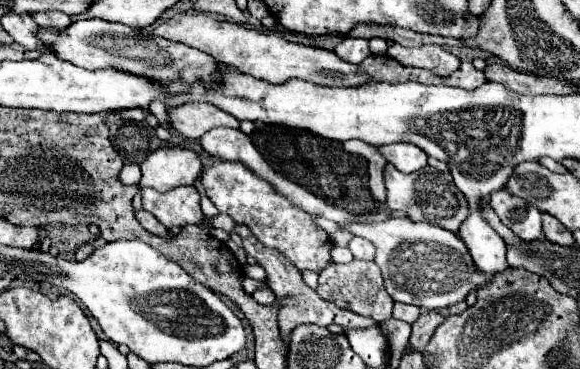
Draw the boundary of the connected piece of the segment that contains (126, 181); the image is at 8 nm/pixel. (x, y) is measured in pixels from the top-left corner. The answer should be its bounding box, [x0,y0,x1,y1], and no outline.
[119,165,142,185]

